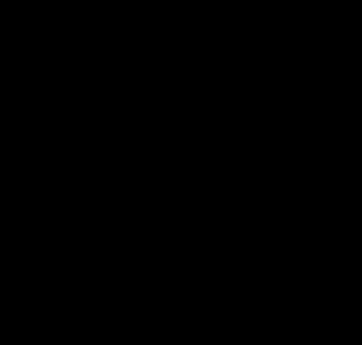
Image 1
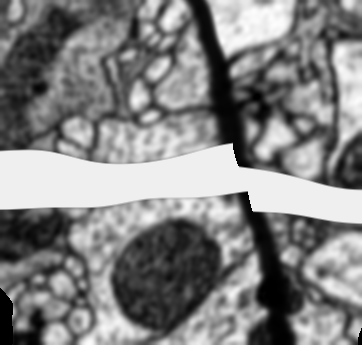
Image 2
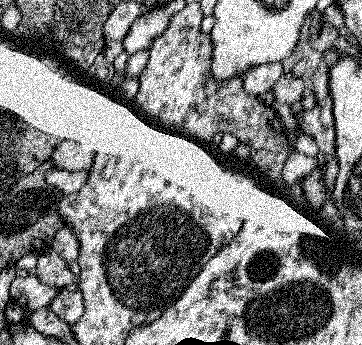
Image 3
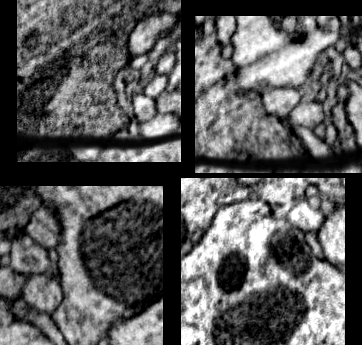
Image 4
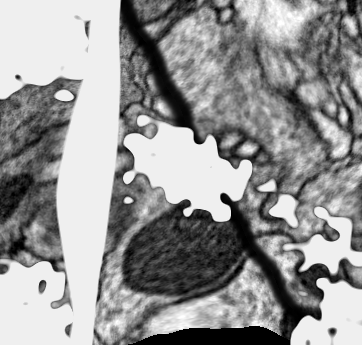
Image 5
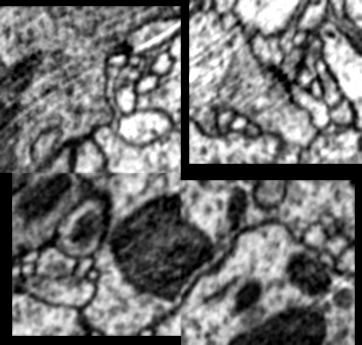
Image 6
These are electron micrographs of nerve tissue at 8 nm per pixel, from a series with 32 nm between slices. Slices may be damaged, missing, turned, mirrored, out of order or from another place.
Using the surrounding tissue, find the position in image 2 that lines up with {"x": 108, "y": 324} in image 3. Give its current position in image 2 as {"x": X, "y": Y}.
{"x": 116, "y": 338}

